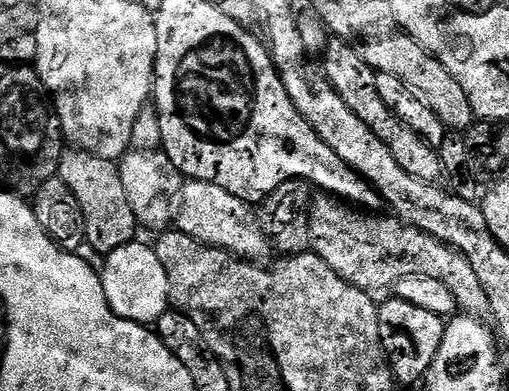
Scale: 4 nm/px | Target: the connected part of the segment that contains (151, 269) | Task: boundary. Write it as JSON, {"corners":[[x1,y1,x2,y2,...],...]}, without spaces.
{"corners":[[140,243,118,246,118,250,105,255,102,269,104,293,110,310,118,318,152,326,158,318,162,318,164,312,169,311,168,279,155,247,148,245,147,248]]}

